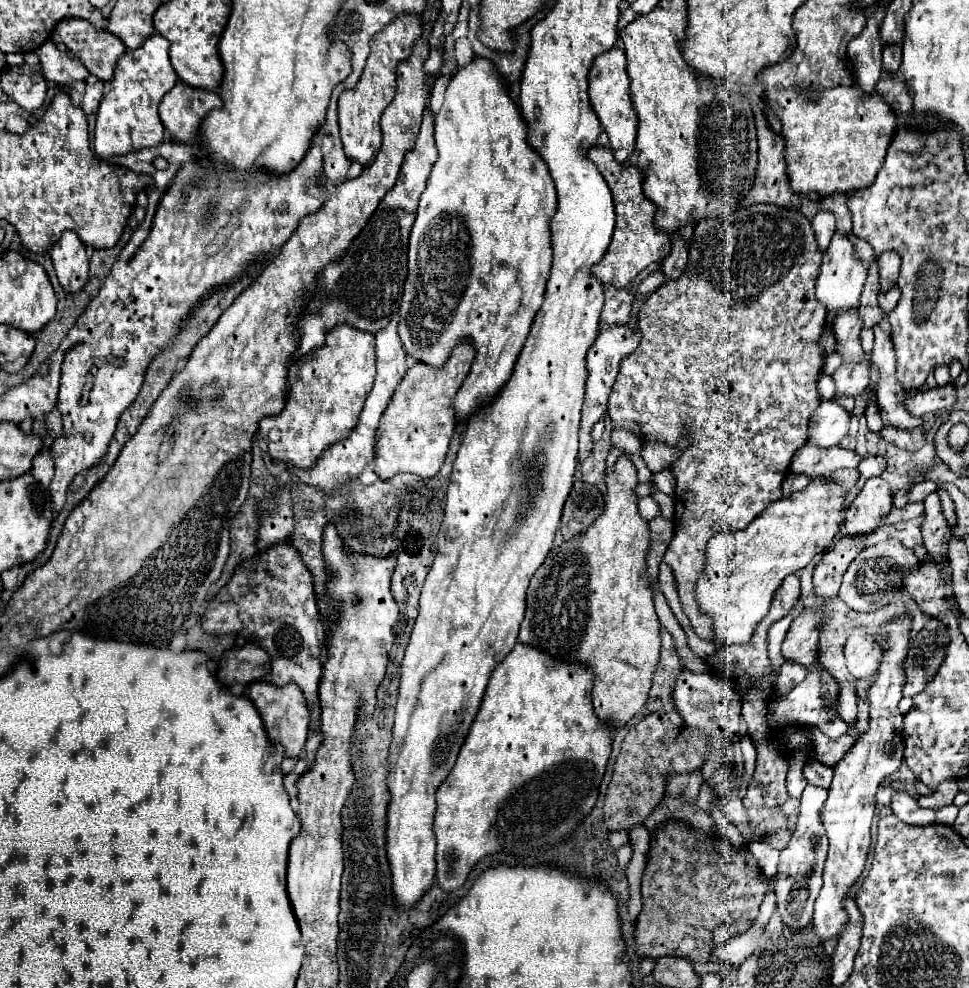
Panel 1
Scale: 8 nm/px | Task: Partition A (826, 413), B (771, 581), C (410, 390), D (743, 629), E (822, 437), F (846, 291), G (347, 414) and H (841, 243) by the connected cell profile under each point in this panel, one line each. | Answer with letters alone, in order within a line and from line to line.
A E
B D
C
F H
G

